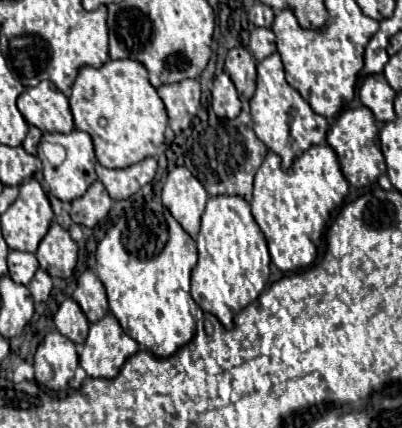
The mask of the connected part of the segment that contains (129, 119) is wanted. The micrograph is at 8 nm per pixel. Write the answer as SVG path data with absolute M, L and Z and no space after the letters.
M107 61L101 69L83 67L69 97L75 127L93 139L95 155L107 169L129 167L145 157L153 157L165 141L167 113L155 87L149 83L147 69L139 61Z

